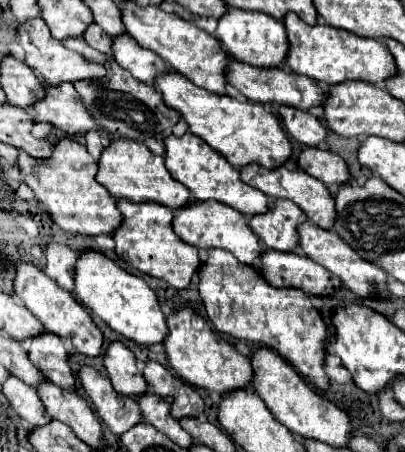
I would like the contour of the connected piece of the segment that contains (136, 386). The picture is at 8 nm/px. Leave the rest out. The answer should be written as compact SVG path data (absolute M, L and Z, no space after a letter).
M110 342L104 354L104 368L116 392L122 396L136 398L148 390L144 376L136 366L134 354L122 342Z

